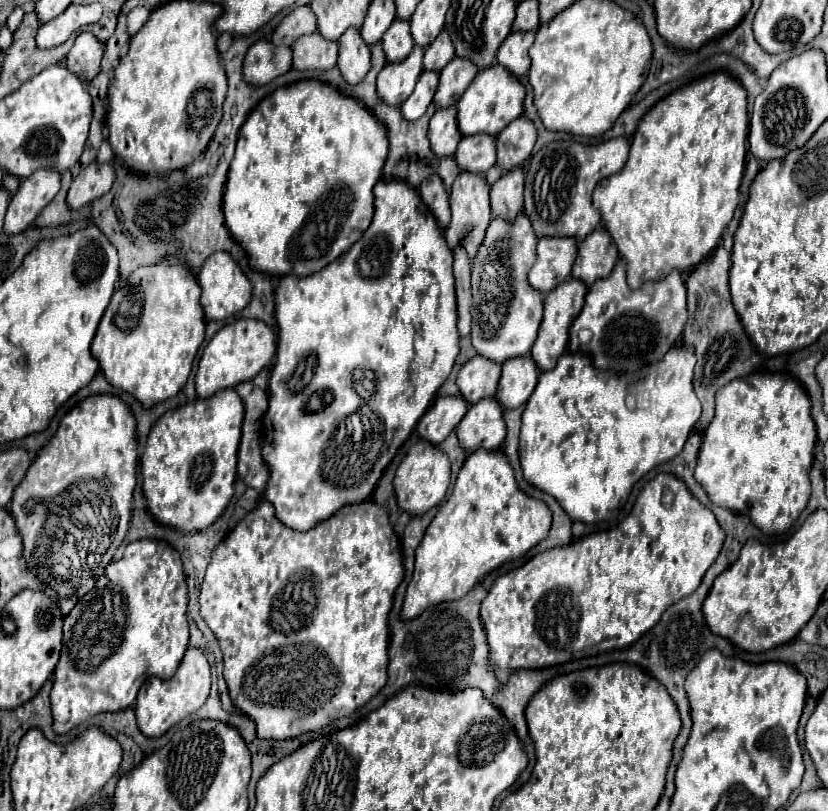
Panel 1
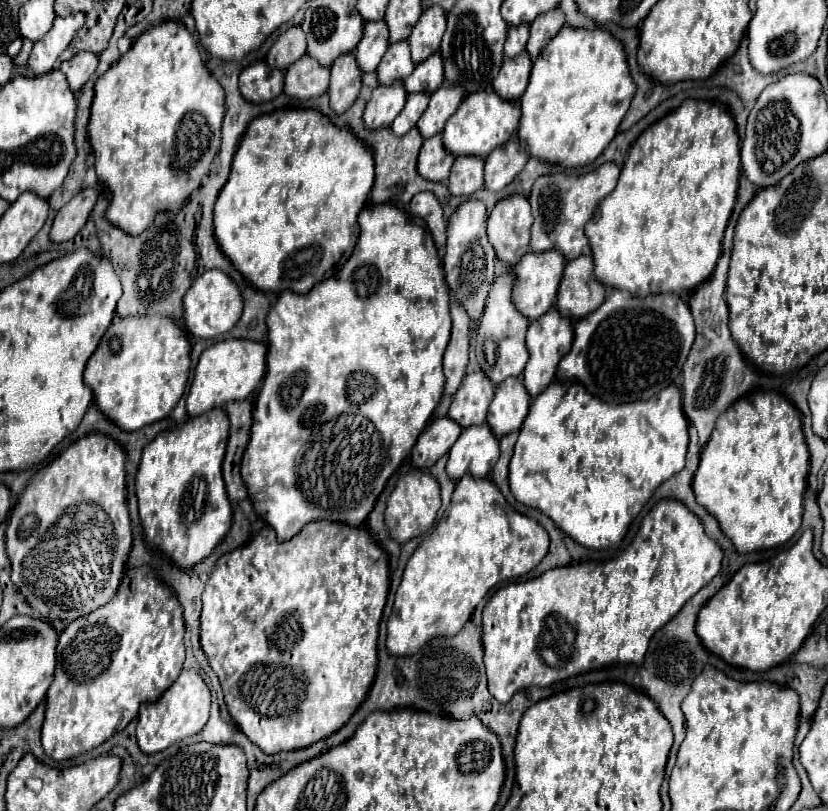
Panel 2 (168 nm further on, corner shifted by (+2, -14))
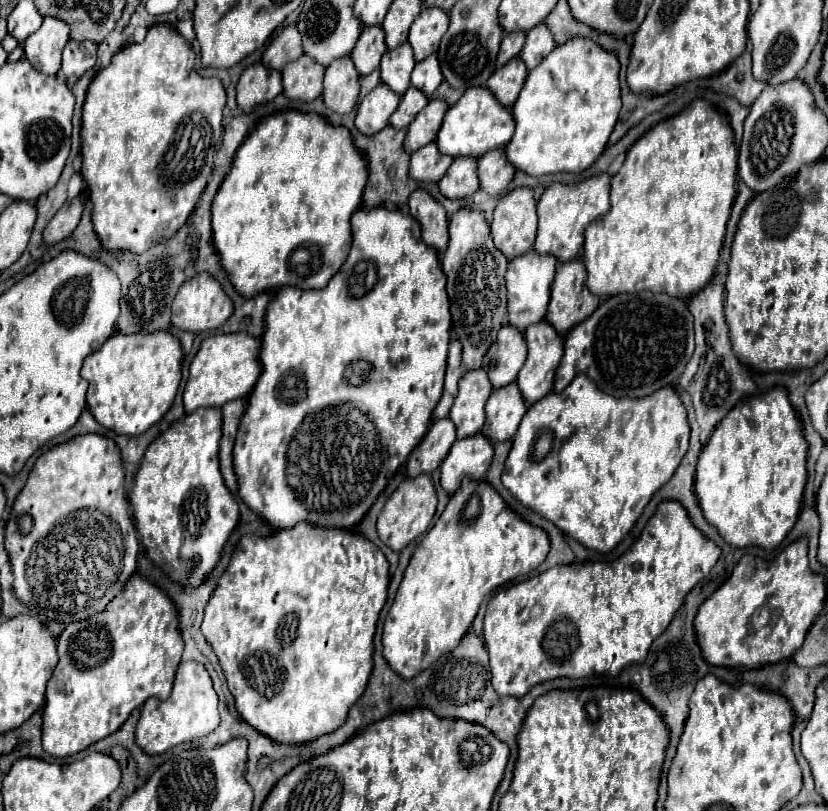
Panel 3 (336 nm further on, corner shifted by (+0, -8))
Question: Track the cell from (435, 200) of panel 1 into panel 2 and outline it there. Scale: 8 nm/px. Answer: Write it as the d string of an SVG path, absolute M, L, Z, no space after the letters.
M425 191L425 193L417 193L413 199L411 199L411 205L409 205L409 211L413 215L419 215L425 219L431 235L433 235L433 241L435 241L435 247L439 251L445 249L445 233L447 233L447 221L443 217L443 209L439 205L439 199Z

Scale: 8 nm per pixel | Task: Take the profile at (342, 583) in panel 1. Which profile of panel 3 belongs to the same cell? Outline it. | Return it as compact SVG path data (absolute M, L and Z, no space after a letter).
M303 521L291 529L277 531L271 537L259 537L253 533L245 535L239 541L237 549L233 551L231 563L229 563L227 571L221 575L213 597L209 599L209 605L205 609L205 619L201 625L205 639L213 647L215 655L219 657L221 669L227 677L229 691L235 697L235 707L237 707L239 715L245 721L249 721L249 725L253 729L259 729L259 733L271 737L271 741L287 743L287 745L301 745L301 743L313 741L315 737L321 737L321 735L327 735L327 733L339 729L345 723L351 705L363 695L363 691L367 687L371 667L373 667L373 635L375 635L375 625L377 625L379 613L387 599L387 585L389 585L389 563L387 563L385 555L377 549L377 545L371 543L369 539L365 539L361 533L313 527Z

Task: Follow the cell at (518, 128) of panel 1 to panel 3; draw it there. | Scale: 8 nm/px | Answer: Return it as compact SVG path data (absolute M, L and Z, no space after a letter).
M493 149L491 153L485 153L477 159L477 173L479 173L479 185L481 189L495 197L505 191L505 187L511 183L515 169L507 165L507 157L503 157L503 149Z

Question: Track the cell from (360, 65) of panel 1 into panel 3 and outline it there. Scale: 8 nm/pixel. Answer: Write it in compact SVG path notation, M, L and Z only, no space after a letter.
M349 57L335 59L325 69L325 89L323 103L335 113L351 113L359 97L359 73Z

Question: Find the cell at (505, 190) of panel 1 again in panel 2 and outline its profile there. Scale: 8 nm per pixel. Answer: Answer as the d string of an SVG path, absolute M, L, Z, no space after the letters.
M521 193L509 195L493 207L487 219L487 235L501 261L515 265L527 253L531 223L531 207Z

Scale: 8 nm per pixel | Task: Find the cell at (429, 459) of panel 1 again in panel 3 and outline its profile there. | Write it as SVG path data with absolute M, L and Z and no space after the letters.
M419 475L415 479L405 479L395 491L393 495L387 499L379 519L377 519L377 533L379 533L379 539L389 547L393 549L395 553L401 553L415 537L423 535L429 525L431 525L431 519L435 515L435 509L437 509L437 495L435 495L435 487L433 487L433 481L429 475Z

